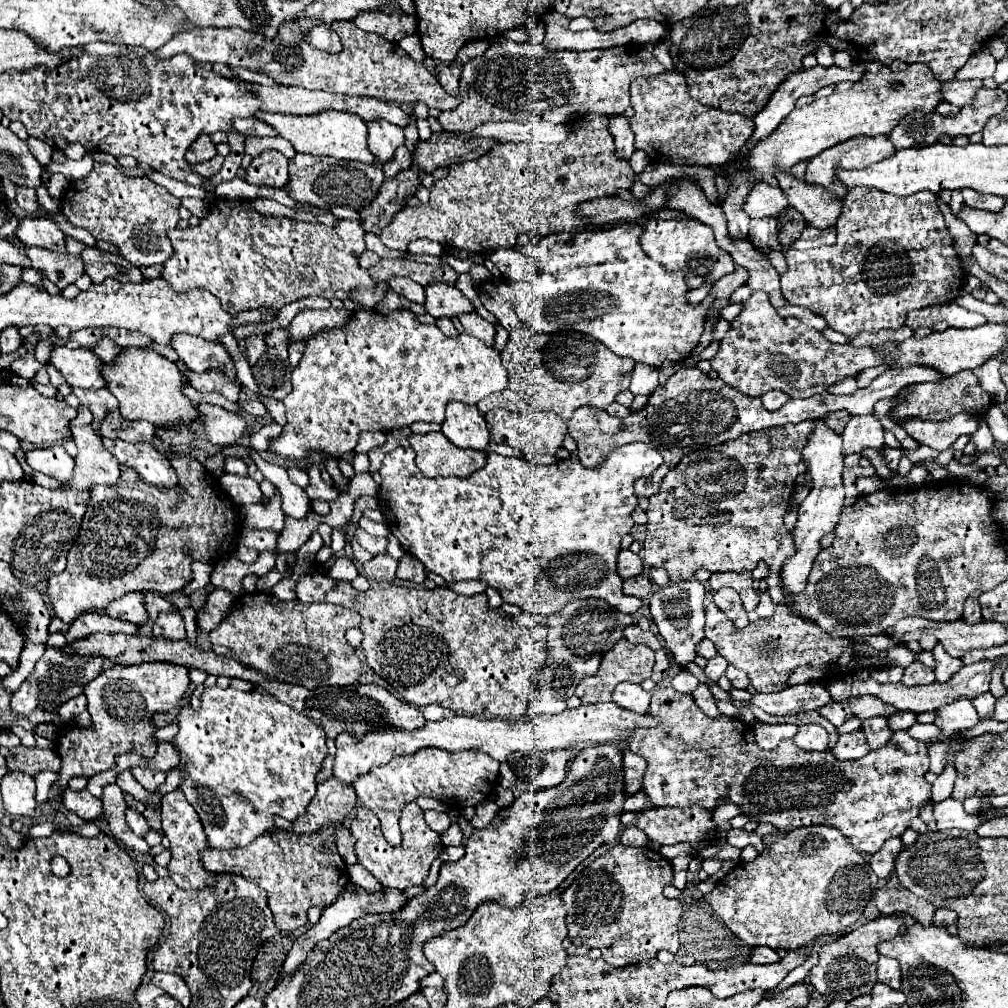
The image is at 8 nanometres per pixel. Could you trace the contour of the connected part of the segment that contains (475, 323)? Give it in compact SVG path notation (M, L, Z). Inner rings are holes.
M478 313L460 315L458 319L460 319L460 323L464 325L464 329L466 329L466 333L468 333L468 335L478 337L486 347L492 347L492 345L494 345L496 329L494 329L494 325L492 325L492 323L488 323L486 319L482 319Z

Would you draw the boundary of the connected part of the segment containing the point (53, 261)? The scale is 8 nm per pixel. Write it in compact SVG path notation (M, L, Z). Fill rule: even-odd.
M26 247L26 255L32 261L32 267L40 273L44 271L44 277L48 277L58 289L66 289L84 273L84 263L78 255L60 255L40 247Z

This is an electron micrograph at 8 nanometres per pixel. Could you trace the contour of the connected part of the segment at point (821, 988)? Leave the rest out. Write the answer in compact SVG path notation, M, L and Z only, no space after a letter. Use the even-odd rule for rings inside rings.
M898 915L878 917L866 925L860 925L858 929L850 931L848 935L822 945L822 949L818 953L820 961L808 973L812 987L820 995L826 995L830 999L846 999L846 1001L870 993L874 983L878 981L876 979L876 961L878 961L876 945L880 941L890 941L894 935L898 935L898 929L902 923L904 923L904 919Z

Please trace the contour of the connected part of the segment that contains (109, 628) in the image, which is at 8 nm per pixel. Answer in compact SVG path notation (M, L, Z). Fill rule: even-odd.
M82 613L70 625L70 629L66 633L66 641L84 639L84 637L94 635L94 633L126 633L126 635L136 635L138 633L138 625L122 621L122 619L112 619L112 617L106 617L106 615L98 615L98 613Z

